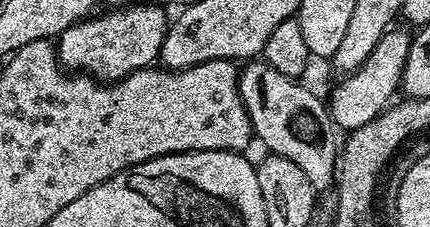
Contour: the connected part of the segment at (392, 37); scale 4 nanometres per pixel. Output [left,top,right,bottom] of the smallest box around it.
[326,29,412,133]

